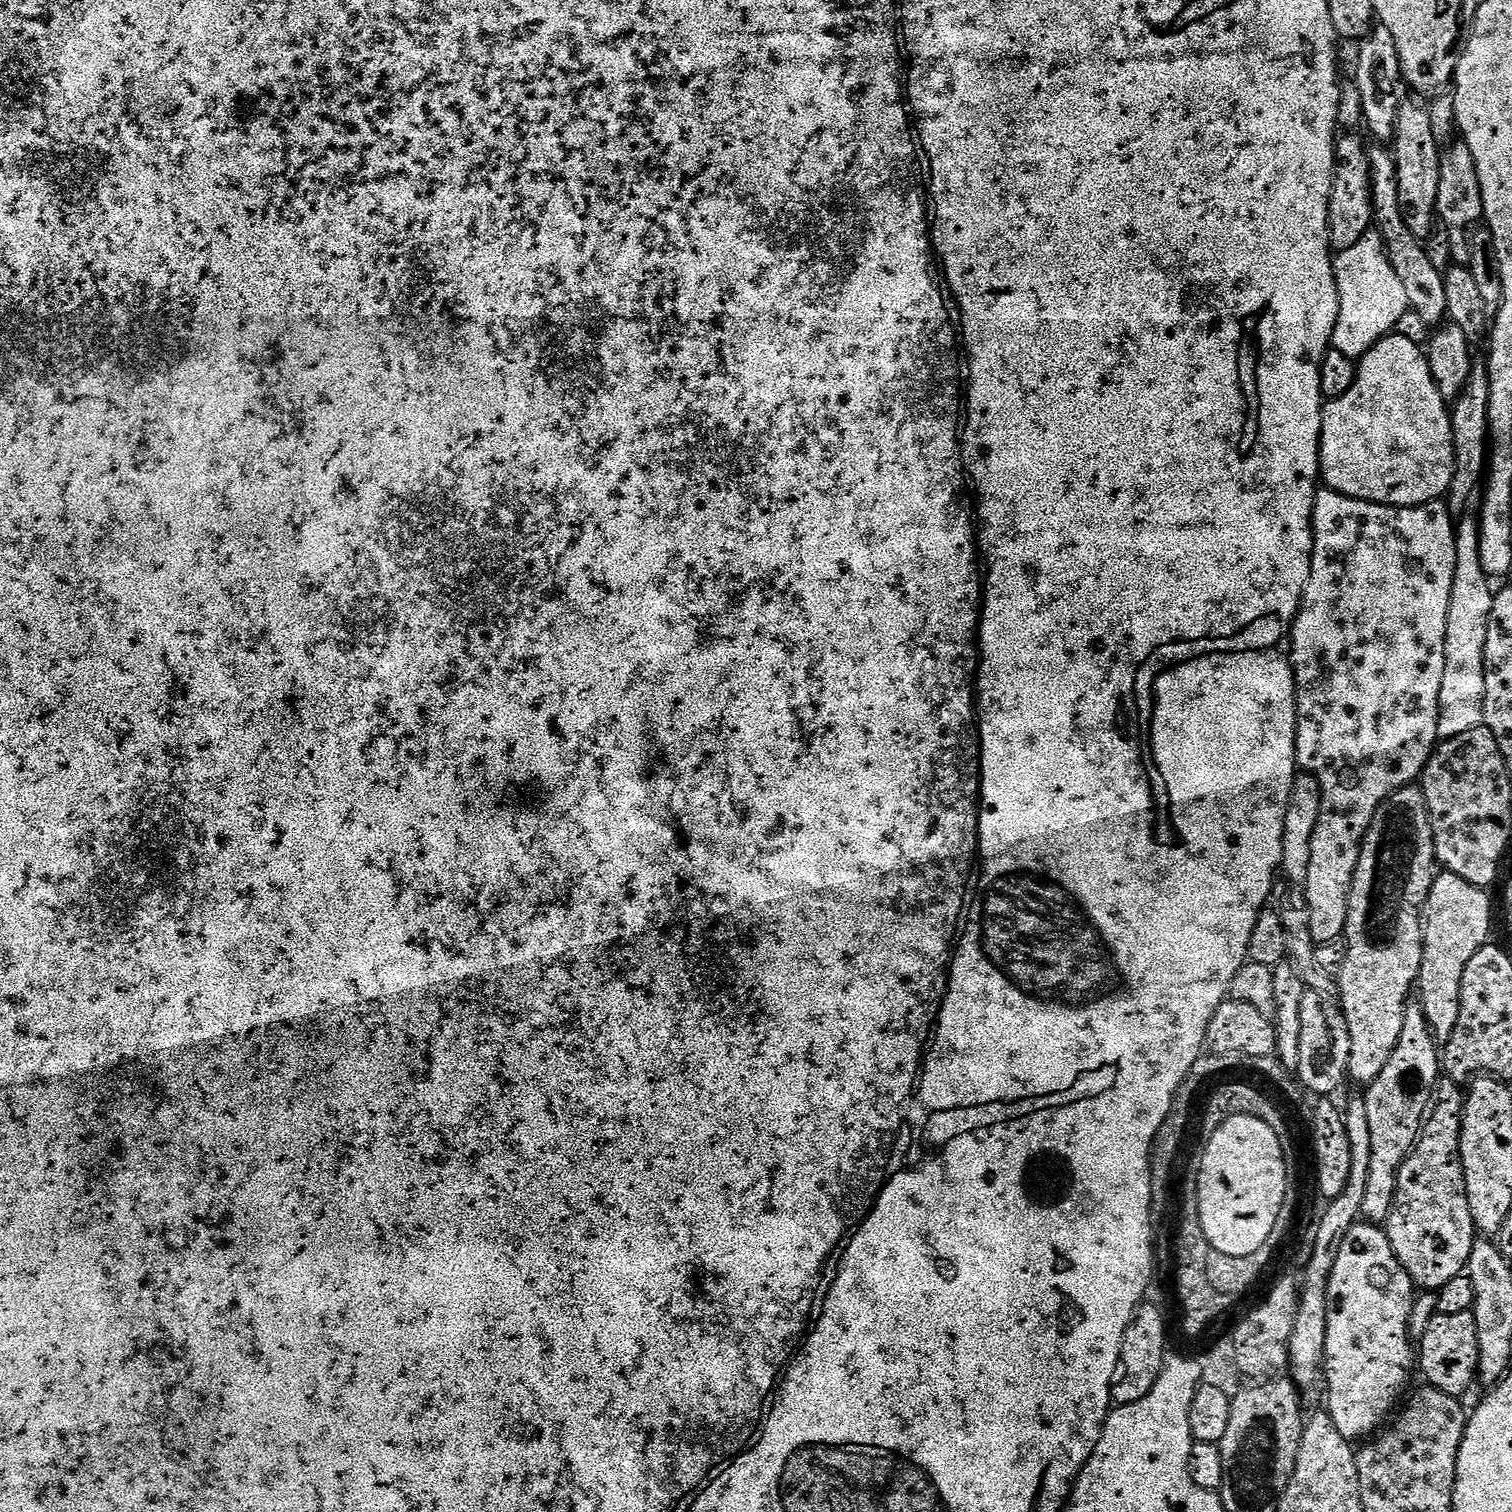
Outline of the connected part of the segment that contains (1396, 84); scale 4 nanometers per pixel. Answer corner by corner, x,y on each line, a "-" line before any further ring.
1377,23
1370,35
1359,43
1358,60
1356,62
1356,90
1360,101
1358,107
1363,127
1368,127
1376,142
1391,142
1396,139
1396,123
1398,110
1406,103
1407,85
1400,72
1400,59
1397,47
1390,30

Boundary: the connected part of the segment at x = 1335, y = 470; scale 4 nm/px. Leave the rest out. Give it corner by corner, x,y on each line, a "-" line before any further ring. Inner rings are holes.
1389,334
1361,356
1353,384
1341,397
1329,399
1322,412
1320,475
1333,492
1355,500
1413,508
1447,497
1454,478
1452,417
1430,374
1425,349
1408,336

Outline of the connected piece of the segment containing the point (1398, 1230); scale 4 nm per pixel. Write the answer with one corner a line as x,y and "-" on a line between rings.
1451,1082
1439,1085
1438,1099
1424,1121
1420,1139
1396,1175
1396,1193
1386,1221
1388,1241
1398,1262
1402,1262
1406,1274
1410,1274
1412,1283
1420,1290
1439,1290
1446,1286
1446,1282
1465,1275
1468,1259
1478,1239
1460,1161
1460,1121
1464,1118
1465,1099
1465,1093
1457,1085

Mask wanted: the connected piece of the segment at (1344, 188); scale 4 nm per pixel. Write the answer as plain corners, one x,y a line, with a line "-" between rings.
1341,135
1336,144
1336,170
1333,172
1328,211
1329,245
1336,252
1349,249
1369,231
1373,222
1371,168
1367,149
1358,137

